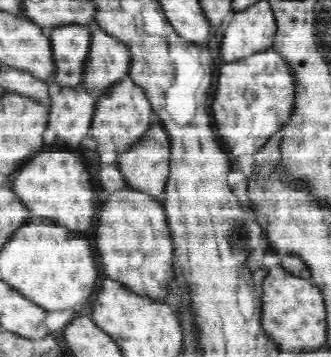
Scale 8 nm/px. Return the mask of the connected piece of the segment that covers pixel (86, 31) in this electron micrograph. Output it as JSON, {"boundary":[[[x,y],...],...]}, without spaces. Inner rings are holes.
{"boundary":[[[68,24],[49,30],[58,70],[48,81],[56,82],[62,87],[82,86],[86,80],[87,57],[91,49],[90,29],[78,24]]]}

